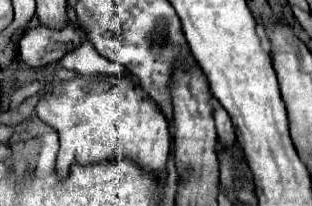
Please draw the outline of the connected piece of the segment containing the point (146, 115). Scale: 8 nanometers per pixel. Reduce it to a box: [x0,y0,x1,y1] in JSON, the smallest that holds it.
[35,74,171,176]

